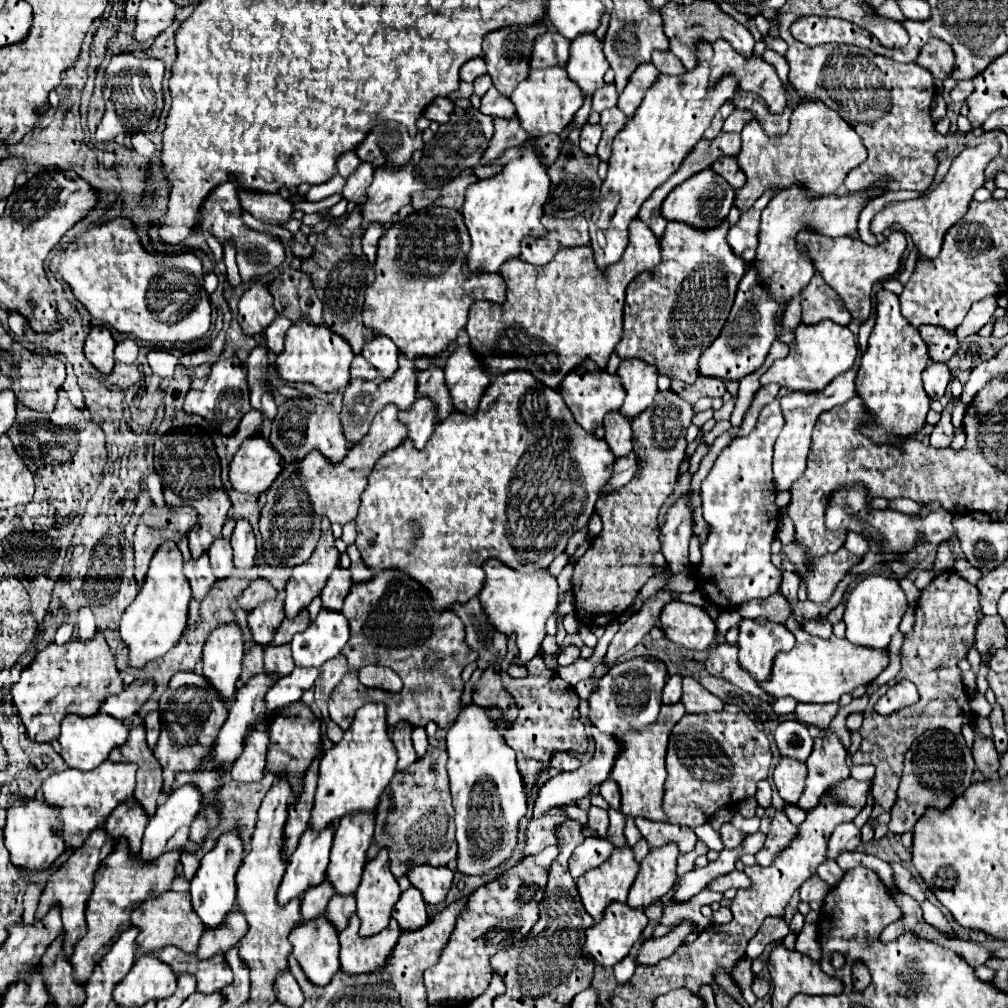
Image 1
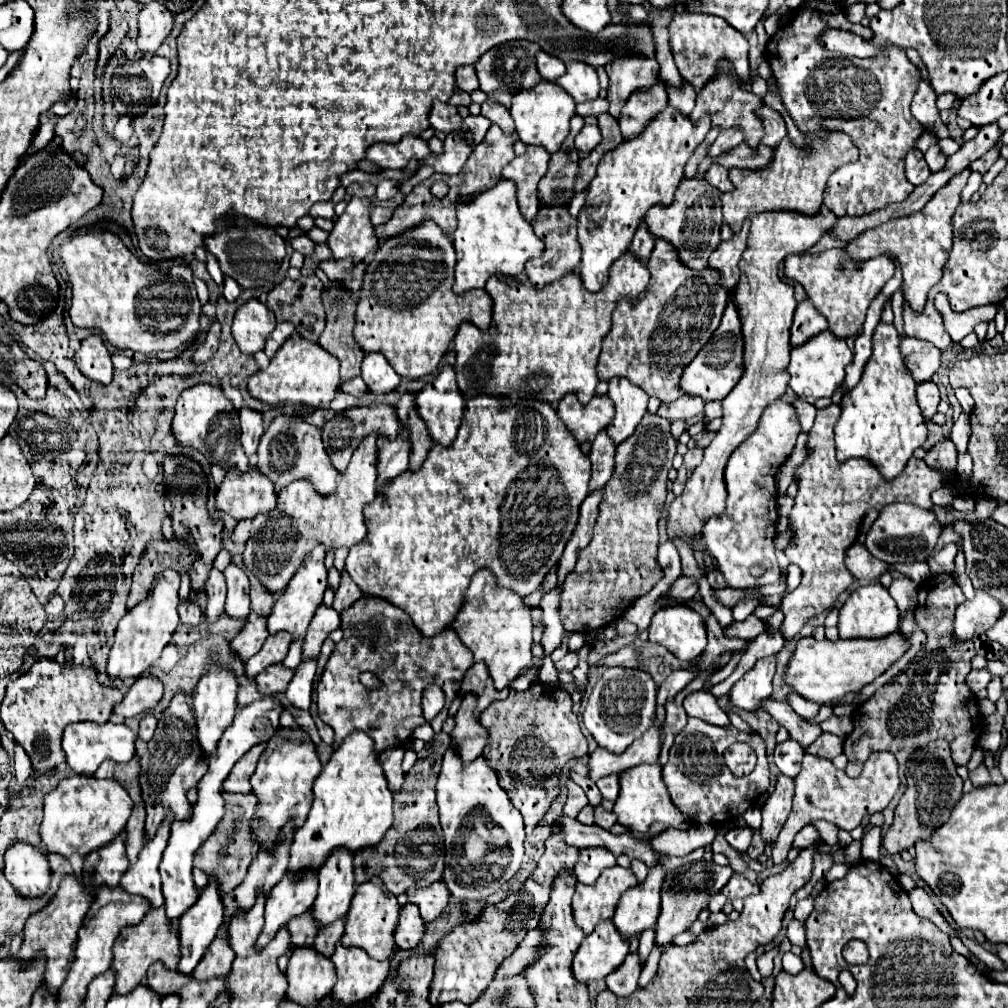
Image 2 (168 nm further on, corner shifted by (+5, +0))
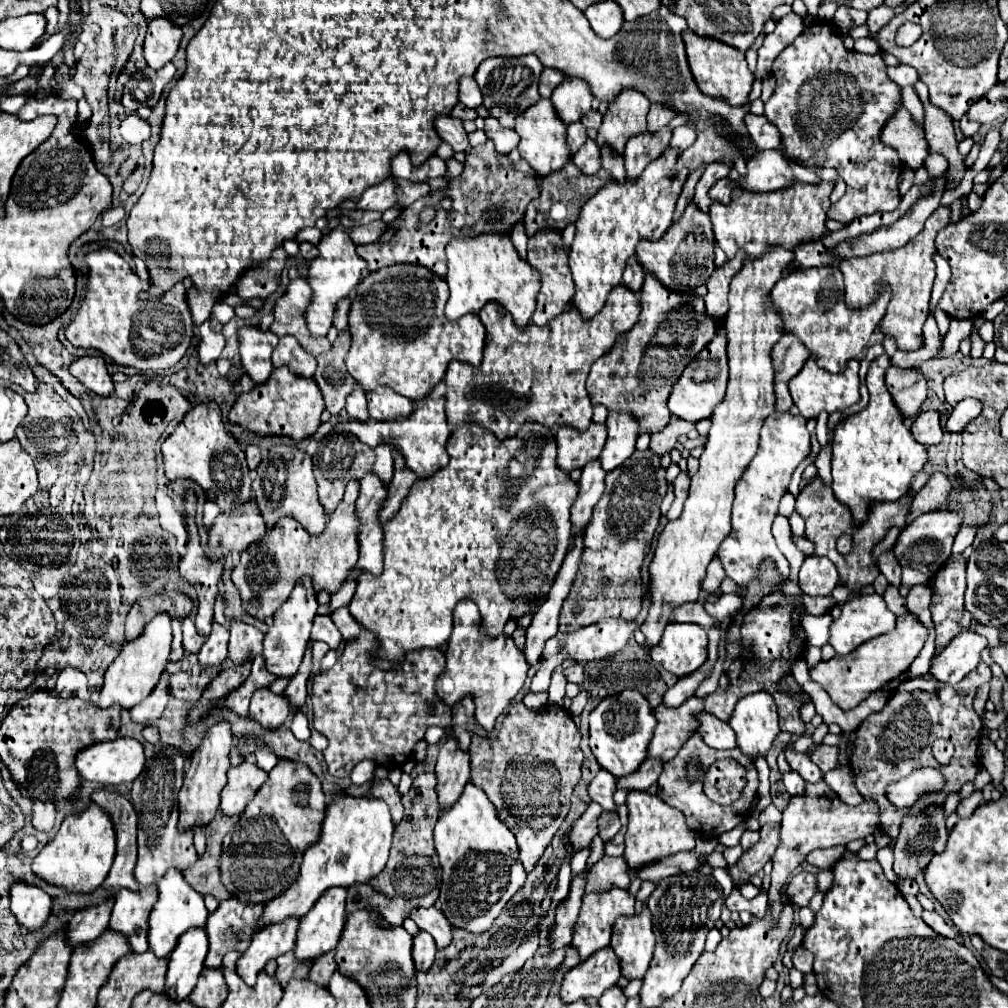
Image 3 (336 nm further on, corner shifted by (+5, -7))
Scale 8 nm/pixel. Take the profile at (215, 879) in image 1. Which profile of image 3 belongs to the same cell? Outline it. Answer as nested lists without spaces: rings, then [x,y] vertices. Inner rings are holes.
[[[191,927],[179,937],[175,951],[169,955],[165,993],[171,999],[187,999],[203,969],[209,939],[205,927]]]

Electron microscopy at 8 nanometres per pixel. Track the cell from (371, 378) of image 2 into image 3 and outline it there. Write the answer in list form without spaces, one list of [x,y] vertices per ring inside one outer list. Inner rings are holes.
[[[377,387],[373,391],[367,391],[367,403],[369,403],[369,415],[375,421],[391,421],[403,415],[409,415],[413,411],[413,403],[391,391],[391,387]]]

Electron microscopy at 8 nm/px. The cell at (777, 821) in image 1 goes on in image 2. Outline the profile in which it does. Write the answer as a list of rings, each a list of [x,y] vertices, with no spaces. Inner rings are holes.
[[[805,826],[797,836],[795,836],[795,848],[809,848],[813,844],[823,844],[819,832],[815,826]]]

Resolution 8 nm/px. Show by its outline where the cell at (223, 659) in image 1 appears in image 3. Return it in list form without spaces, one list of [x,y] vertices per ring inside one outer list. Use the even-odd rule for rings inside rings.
[[[217,721],[213,727],[205,731],[205,737],[201,739],[199,749],[189,759],[189,771],[185,773],[181,791],[177,795],[179,811],[181,811],[179,829],[187,829],[195,825],[205,827],[211,821],[211,815],[215,815],[215,811],[219,809],[219,793],[225,787],[225,781],[227,781],[225,773],[231,767],[229,765],[231,747],[233,747],[233,733],[231,733],[229,721]]]

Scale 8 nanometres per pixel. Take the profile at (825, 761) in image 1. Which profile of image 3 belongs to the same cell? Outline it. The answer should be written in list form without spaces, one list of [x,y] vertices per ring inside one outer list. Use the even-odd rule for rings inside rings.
[[[823,781],[821,787],[807,783],[803,795],[793,795],[789,799],[789,805],[783,811],[781,821],[781,843],[773,855],[773,871],[771,871],[771,887],[769,887],[769,907],[773,913],[773,919],[779,917],[781,901],[783,901],[783,885],[787,883],[789,875],[801,865],[813,849],[825,849],[833,845],[845,845],[853,839],[863,839],[871,835],[879,827],[879,805],[875,799],[863,801],[857,807],[851,807],[839,799]],[[817,789],[817,791],[815,791]],[[825,789],[825,791],[821,791]]]

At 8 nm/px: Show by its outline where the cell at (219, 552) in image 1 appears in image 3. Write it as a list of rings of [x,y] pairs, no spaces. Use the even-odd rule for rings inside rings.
[[[213,621],[211,635],[203,643],[199,651],[199,663],[201,667],[217,667],[221,661],[227,657],[227,639],[229,639],[229,629],[227,625],[221,625]]]

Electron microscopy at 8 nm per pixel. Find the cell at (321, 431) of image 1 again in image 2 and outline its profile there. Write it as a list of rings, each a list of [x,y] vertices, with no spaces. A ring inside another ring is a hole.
[[[283,414],[277,416],[261,436],[257,456],[257,468],[275,484],[275,494],[279,494],[287,484],[295,480],[307,480],[309,484],[313,484],[319,496],[331,496],[331,492],[335,492],[339,474],[331,466],[329,454],[321,440],[321,430],[301,418],[289,418]]]

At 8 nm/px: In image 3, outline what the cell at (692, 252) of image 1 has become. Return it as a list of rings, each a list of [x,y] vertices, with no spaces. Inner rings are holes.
[[[647,273],[639,293],[641,315],[629,333],[621,333],[615,345],[593,363],[587,377],[587,391],[593,403],[603,403],[609,411],[631,411],[641,419],[641,431],[655,433],[663,429],[671,413],[667,399],[671,387],[695,355],[707,347],[717,333],[717,321],[707,315],[703,297],[683,295],[665,287],[655,275]],[[671,329],[683,329],[673,333]]]

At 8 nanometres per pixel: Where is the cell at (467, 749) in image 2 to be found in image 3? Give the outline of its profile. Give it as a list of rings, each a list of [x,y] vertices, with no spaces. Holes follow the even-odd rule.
[[[447,739],[437,759],[437,795],[441,809],[451,807],[463,793],[465,783],[471,777],[471,755],[459,747],[457,739]]]

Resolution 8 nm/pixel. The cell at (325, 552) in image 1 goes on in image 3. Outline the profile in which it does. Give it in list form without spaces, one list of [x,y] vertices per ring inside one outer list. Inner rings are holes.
[[[309,577],[305,581],[301,581],[301,583],[297,583],[295,589],[291,591],[289,599],[283,603],[283,607],[279,611],[275,611],[273,625],[265,633],[263,657],[265,657],[267,669],[271,673],[279,675],[279,677],[291,677],[299,669],[299,663],[303,659],[303,653],[305,653],[307,643],[309,643],[309,637],[311,637],[313,619],[315,619],[317,607],[319,607],[315,593],[317,591],[315,591],[315,587],[313,587],[313,583],[311,583]]]

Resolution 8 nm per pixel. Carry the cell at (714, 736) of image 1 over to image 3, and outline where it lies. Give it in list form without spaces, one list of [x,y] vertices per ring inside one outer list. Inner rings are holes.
[[[693,733],[687,743],[683,743],[683,747],[679,749],[679,755],[675,755],[675,759],[667,761],[663,765],[663,773],[659,777],[659,791],[657,795],[671,807],[677,807],[685,819],[687,819],[687,825],[693,829],[693,831],[703,831],[703,833],[709,833],[711,837],[719,837],[721,833],[733,829],[735,825],[739,825],[743,821],[745,815],[741,813],[735,813],[735,809],[729,805],[729,807],[723,807],[723,805],[717,805],[713,803],[705,793],[703,793],[703,779],[705,779],[705,773],[707,773],[707,767],[711,767],[717,759],[735,759],[739,761],[745,769],[747,769],[747,795],[749,795],[749,801],[755,799],[755,793],[757,793],[757,787],[759,787],[759,773],[755,769],[755,763],[741,753],[739,747],[735,749],[729,749],[729,751],[723,751],[723,749],[713,749],[709,747],[699,733]]]

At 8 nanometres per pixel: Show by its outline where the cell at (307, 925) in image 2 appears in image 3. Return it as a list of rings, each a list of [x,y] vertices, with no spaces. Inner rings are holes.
[[[287,951],[287,953],[283,953],[283,955],[279,955],[277,957],[277,965],[279,965],[279,969],[277,969],[277,981],[285,987],[287,985],[287,981],[291,979],[291,977],[307,977],[309,975],[309,969],[311,969],[311,961],[297,961],[297,957],[293,955],[293,951]]]

